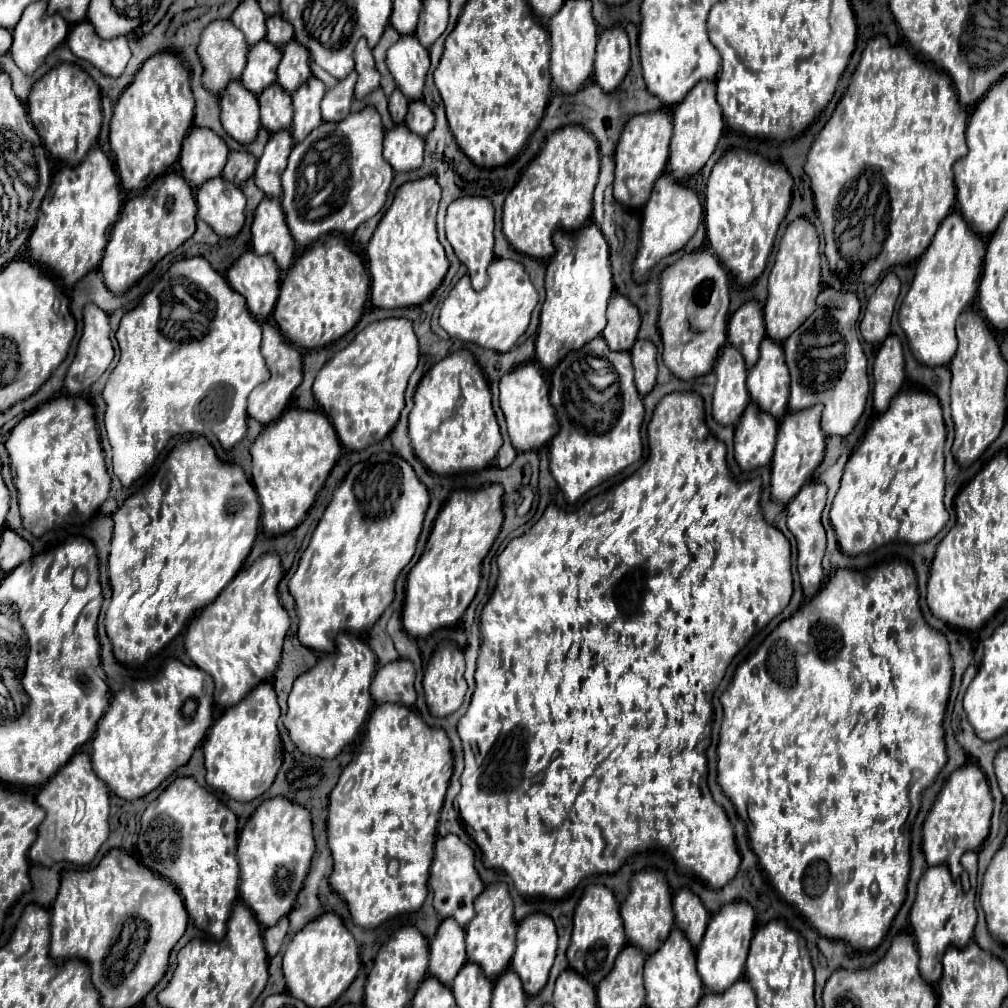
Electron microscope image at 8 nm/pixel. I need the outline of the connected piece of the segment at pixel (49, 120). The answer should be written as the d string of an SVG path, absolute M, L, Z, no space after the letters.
M58 64L48 74L44 74L28 96L28 116L40 134L44 146L54 158L68 162L70 166L80 164L92 144L98 138L102 124L102 106L100 106L100 88L96 82L74 64Z

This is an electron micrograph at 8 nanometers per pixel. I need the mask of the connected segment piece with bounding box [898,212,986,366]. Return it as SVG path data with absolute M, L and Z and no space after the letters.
M952 212L942 220L932 244L918 260L916 276L898 312L900 326L906 332L910 350L918 362L926 366L950 364L958 344L956 318L960 310L968 308L976 298L984 254L986 244L972 228L968 228L958 212Z

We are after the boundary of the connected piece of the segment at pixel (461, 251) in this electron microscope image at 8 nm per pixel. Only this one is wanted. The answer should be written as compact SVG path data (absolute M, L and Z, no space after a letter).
M462 196L460 200L454 200L448 206L446 212L446 236L452 244L456 256L460 262L468 268L468 274L472 278L474 290L484 290L484 284L488 284L486 268L494 260L494 208L492 202L484 196Z

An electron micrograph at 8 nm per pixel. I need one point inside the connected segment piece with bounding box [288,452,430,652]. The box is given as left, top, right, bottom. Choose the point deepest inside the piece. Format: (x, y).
(345, 580)

